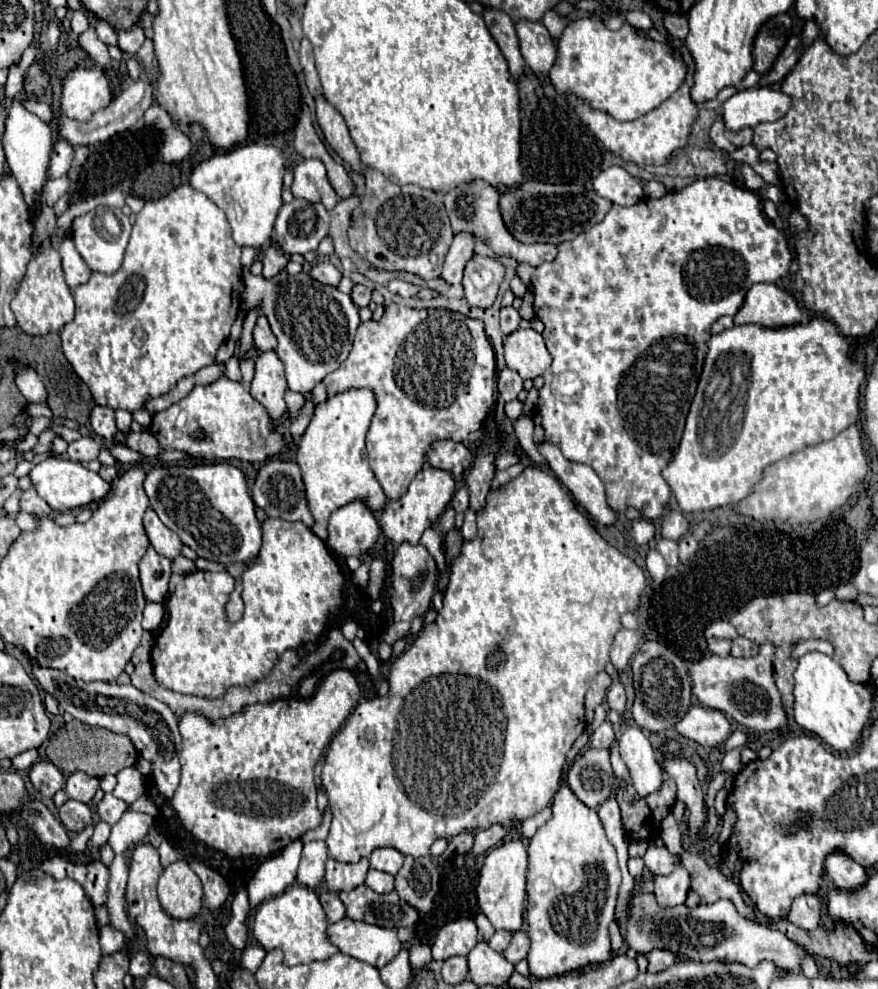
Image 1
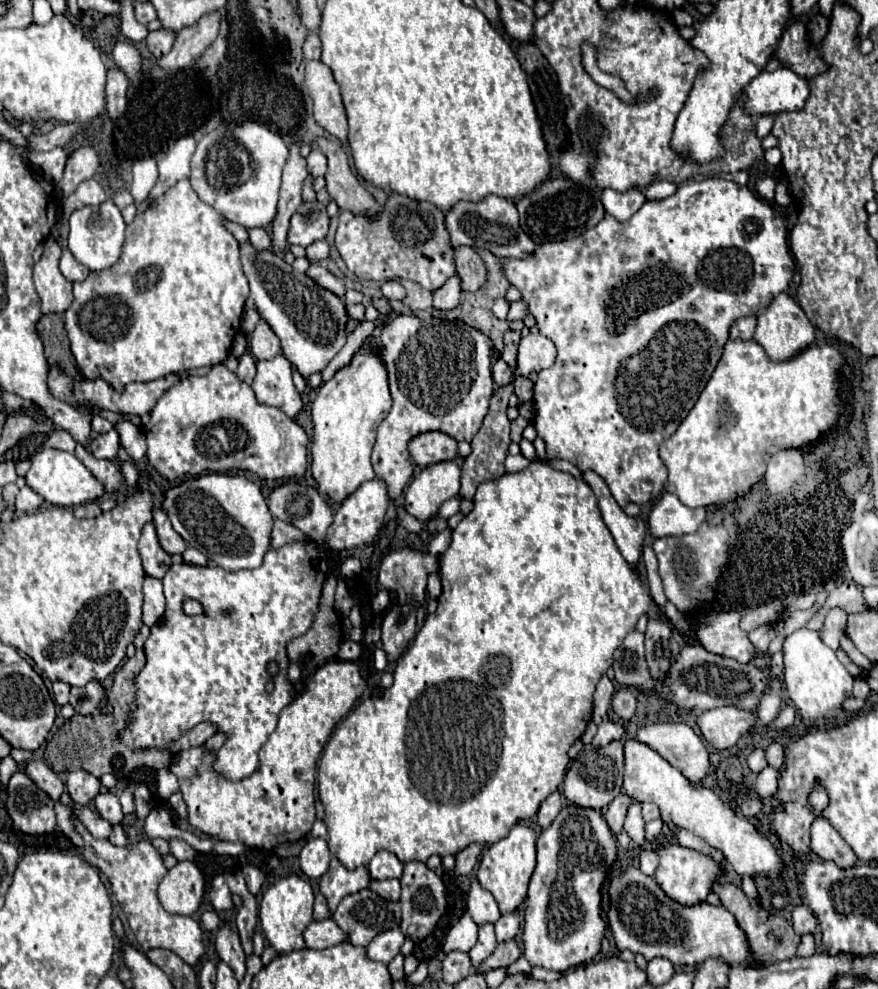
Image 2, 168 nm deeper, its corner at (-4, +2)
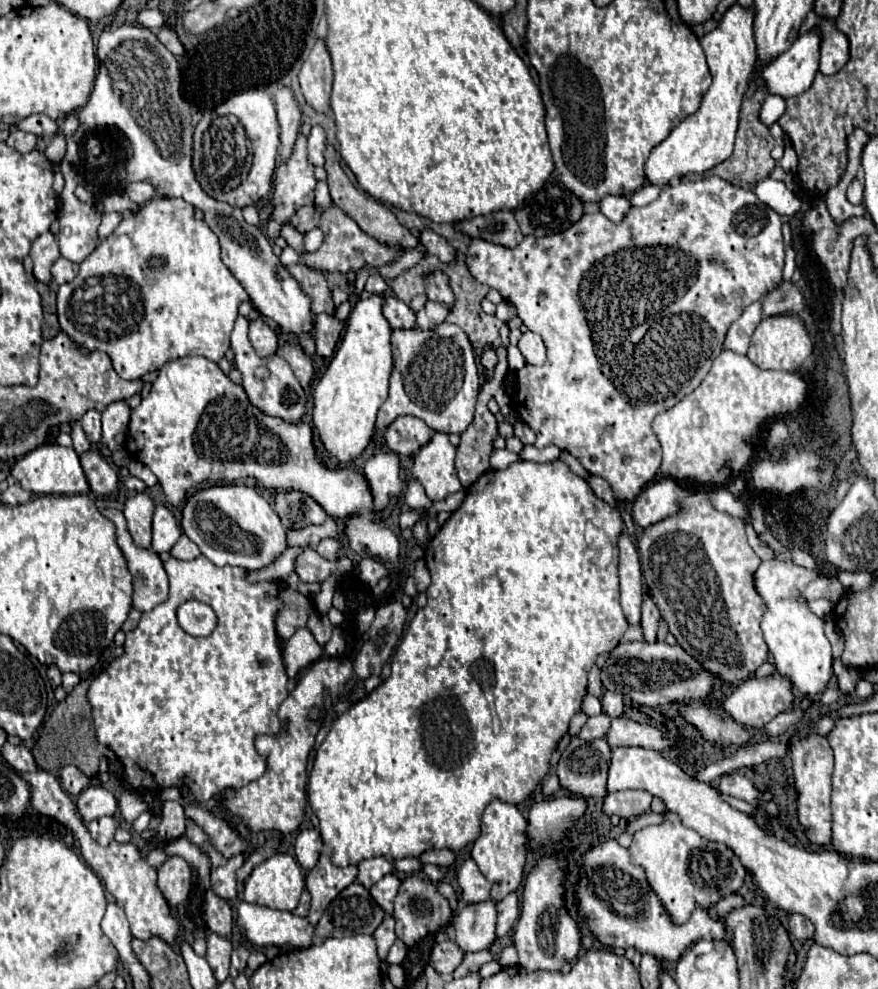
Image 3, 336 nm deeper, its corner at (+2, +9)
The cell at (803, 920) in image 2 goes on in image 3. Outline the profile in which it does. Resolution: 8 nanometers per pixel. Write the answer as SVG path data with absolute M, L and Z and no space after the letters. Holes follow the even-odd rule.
M792 913L788 919L788 933L796 941L808 941L814 935L814 925L800 913Z

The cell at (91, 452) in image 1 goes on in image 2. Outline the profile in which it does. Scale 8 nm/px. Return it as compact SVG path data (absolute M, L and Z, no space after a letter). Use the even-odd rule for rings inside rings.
M112 428L112 430L106 432L106 434L96 436L96 438L90 442L90 452L92 452L96 458L114 460L116 454L118 454L118 448L120 448L120 436L118 436L118 430L116 430L116 428Z

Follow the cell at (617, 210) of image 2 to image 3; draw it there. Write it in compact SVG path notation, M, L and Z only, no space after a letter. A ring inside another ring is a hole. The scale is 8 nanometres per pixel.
M606 195L606 197L602 197L598 207L610 221L620 223L630 209L630 201L624 195Z

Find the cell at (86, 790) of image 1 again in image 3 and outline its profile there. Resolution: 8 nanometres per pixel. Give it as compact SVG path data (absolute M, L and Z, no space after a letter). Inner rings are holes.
M66 765L62 771L60 771L60 781L62 781L62 787L70 793L70 795L80 795L90 783L88 783L88 777L74 765Z

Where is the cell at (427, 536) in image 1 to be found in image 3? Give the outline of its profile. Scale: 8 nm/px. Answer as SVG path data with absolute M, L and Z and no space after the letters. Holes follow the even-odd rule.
M372 295L370 299L360 299L354 305L346 321L346 333L340 347L318 379L312 395L314 427L324 449L340 465L346 465L364 453L374 435L376 413L388 397L388 379L392 371L392 329L382 315L382 303L384 297Z

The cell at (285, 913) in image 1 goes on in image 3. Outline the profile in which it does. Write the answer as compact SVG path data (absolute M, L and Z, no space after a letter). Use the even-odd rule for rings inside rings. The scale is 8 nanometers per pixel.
M276 853L252 869L250 877L244 883L244 901L262 905L262 907L270 907L270 909L294 911L300 903L302 891L304 891L304 875L296 859L286 853Z

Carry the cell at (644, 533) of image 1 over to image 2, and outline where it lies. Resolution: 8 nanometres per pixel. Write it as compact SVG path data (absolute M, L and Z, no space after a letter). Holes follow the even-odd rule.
M584 472L584 482L596 494L604 522L606 522L608 530L612 532L612 536L620 548L620 554L624 556L624 560L630 566L636 566L640 562L640 554L642 554L642 540L644 540L646 524L640 518L630 518L624 514L624 510L616 504L616 500L608 492L608 486L604 484L604 480L600 476L596 476L594 472Z

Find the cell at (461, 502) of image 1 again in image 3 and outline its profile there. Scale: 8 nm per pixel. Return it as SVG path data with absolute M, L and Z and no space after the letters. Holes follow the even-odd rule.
M412 481L412 483L408 485L406 503L408 503L412 509L416 509L416 511L420 511L420 509L430 509L430 507L432 507L432 501L424 495L424 489L422 489L416 481Z

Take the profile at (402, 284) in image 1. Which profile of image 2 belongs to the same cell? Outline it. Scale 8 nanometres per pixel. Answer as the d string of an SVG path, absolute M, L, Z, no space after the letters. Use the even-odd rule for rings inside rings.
M388 280L388 282L384 282L380 290L382 290L384 298L388 298L388 300L402 300L402 298L406 296L406 290L404 290L396 280Z

